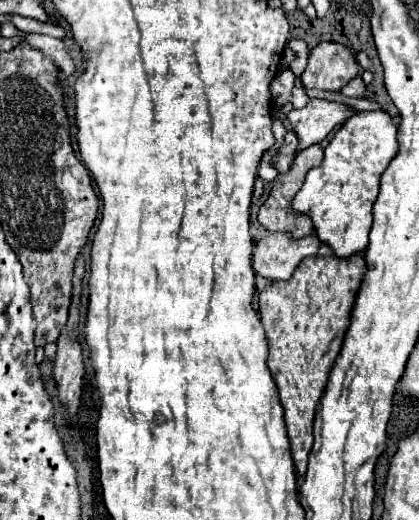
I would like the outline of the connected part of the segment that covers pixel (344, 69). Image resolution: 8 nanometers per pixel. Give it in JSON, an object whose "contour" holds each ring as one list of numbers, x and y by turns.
{"contour":[[324,41,310,51,308,67,302,73,302,83,306,89,340,91,358,73,358,61,348,47]]}

